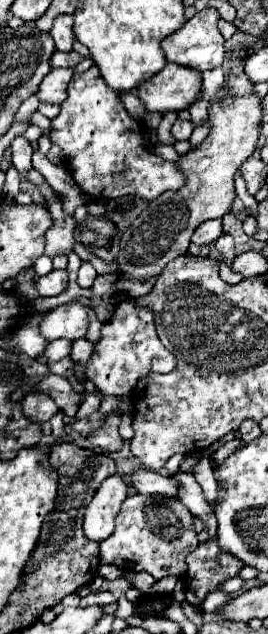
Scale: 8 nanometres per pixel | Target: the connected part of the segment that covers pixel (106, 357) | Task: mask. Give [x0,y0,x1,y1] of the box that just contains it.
[87,299,177,395]

